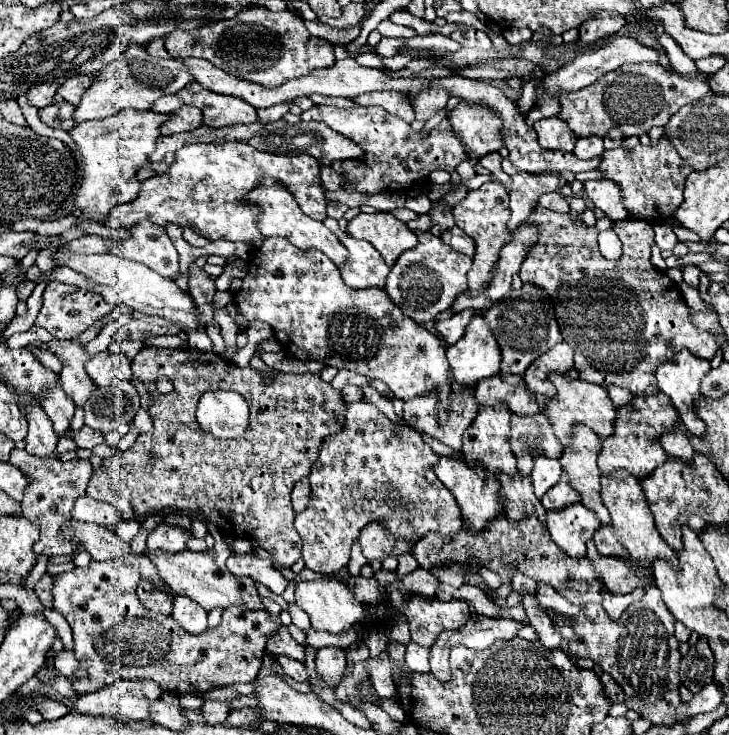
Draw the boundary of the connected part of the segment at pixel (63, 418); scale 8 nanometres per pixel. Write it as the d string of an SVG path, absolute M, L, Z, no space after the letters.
M60 385L50 389L50 393L46 393L46 399L42 401L42 409L50 417L54 431L60 437L64 437L66 431L70 429L70 421L74 417L74 403L70 401L70 397L66 397L66 393L62 391Z

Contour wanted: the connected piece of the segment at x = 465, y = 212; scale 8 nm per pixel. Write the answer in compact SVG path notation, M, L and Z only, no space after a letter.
M488 181L476 191L468 191L468 195L452 209L456 225L468 233L476 243L476 255L472 259L472 269L468 271L468 283L470 291L482 291L486 287L486 281L490 279L492 267L498 263L500 249L506 241L512 239L512 231L506 229L506 223L510 219L510 209L506 205L508 191L500 181Z

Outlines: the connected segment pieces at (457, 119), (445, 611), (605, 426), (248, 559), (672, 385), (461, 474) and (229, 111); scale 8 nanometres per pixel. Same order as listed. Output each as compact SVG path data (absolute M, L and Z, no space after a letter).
M460 101L448 117L458 139L464 143L468 157L480 159L486 153L504 147L504 121L488 105L482 105L480 101Z
M414 595L406 601L404 617L410 627L412 641L430 647L444 629L460 629L472 615L470 605L462 599L440 601L436 597Z
M552 375L550 381L554 383L558 395L550 399L546 415L554 427L558 441L564 447L570 445L570 437L574 437L574 425L588 425L600 439L608 439L610 435L614 435L614 417L618 407L612 403L606 389L580 379L570 379L568 375Z
M246 553L246 555L232 555L226 561L226 567L230 569L230 573L234 573L236 577L250 577L254 581L260 581L262 585L266 585L272 593L282 595L286 585L290 583L274 565L270 559L258 559L254 557L254 553Z
M682 349L674 361L668 361L656 369L660 391L668 395L678 409L684 427L698 437L706 433L706 425L694 417L694 397L702 397L700 383L706 371L710 371L710 363L696 357L688 349Z
M438 455L438 465L434 465L434 473L448 487L448 491L454 495L466 523L470 525L470 529L474 533L482 531L502 509L502 505L498 501L498 491L500 491L498 479L496 477L478 477L474 465L466 465L464 455L460 459L454 455Z
M196 81L188 83L182 91L176 93L184 105L194 105L204 113L204 125L208 127L228 127L238 123L254 123L258 121L256 109L240 99L230 95L218 95L214 91L204 89Z

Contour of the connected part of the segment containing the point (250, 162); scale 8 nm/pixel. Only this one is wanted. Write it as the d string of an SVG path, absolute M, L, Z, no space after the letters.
M242 141L214 143L190 143L176 151L176 161L168 173L158 173L140 185L140 193L134 201L116 205L110 213L106 227L132 227L142 219L150 219L156 225L176 223L180 227L192 227L198 235L216 241L252 241L262 245L264 237L256 225L258 207L250 205L244 195L258 185L260 177L274 177L280 181L300 203L300 209L318 221L326 219L326 199L320 185L320 165L314 157L302 155L270 155L262 153Z

